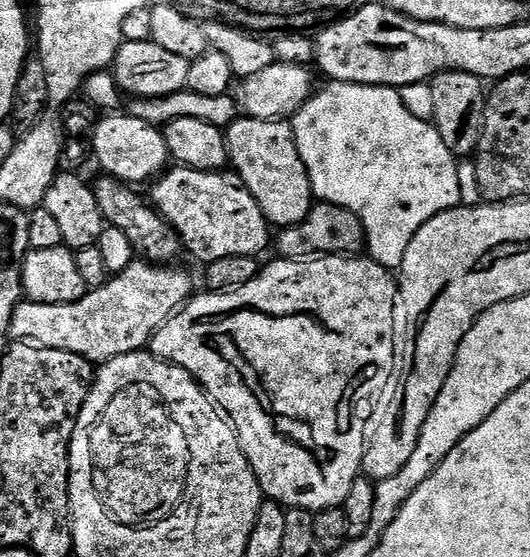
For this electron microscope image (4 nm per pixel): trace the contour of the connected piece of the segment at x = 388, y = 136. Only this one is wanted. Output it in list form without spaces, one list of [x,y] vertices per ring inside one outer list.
[[[329,81],[324,85],[328,86],[322,87],[320,91],[317,89],[291,119],[298,156],[302,156],[302,164],[306,164],[306,172],[310,176],[312,193],[319,201],[338,204],[342,208],[354,212],[354,216],[358,216],[358,220],[362,220],[367,257],[372,258],[378,264],[382,264],[388,270],[399,271],[402,260],[406,256],[406,248],[410,248],[410,240],[414,240],[414,236],[418,236],[418,228],[422,228],[422,224],[426,224],[426,220],[434,220],[434,216],[438,216],[447,210],[453,210],[455,206],[461,205],[460,174],[456,171],[458,159],[456,155],[450,152],[450,148],[446,148],[446,144],[442,144],[442,136],[438,136],[436,127],[432,122],[418,120],[418,116],[410,116],[406,104],[402,104],[399,89],[390,86],[363,86],[353,82]]]

